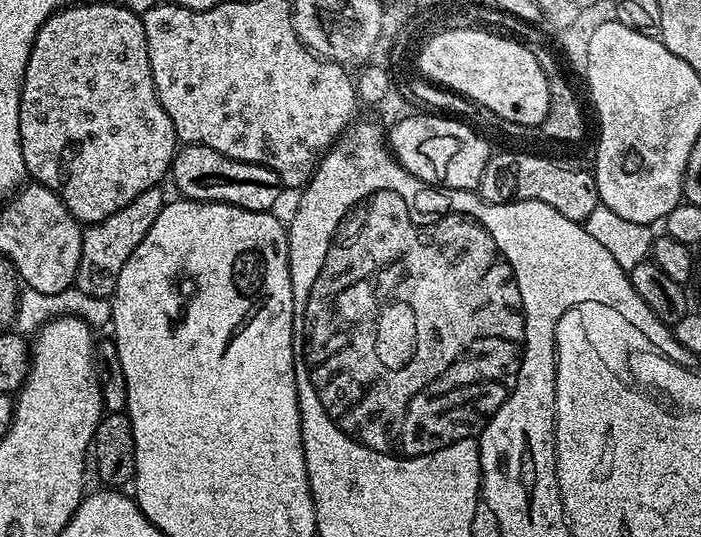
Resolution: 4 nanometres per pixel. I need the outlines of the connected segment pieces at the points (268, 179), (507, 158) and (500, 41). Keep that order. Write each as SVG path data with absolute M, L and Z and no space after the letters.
M185 144L177 151L172 159L170 180L176 183L176 188L185 200L209 200L215 204L233 204L246 210L255 212L272 212L275 204L280 200L282 185L280 176L274 170L270 170L261 164L247 164L234 158L226 158L226 154L218 154L218 150L210 150L210 146L201 144Z
M500 152L489 155L486 170L482 170L482 178L478 194L488 204L512 204L516 200L533 200L546 202L546 206L554 206L558 214L566 214L566 218L583 221L600 205L598 182L591 171L584 168L567 168L548 156L535 156L532 152Z
M444 28L435 36L424 41L419 49L419 75L444 89L451 89L476 104L492 112L497 121L505 120L508 124L517 124L520 128L532 128L543 125L546 110L550 110L550 86L546 86L546 74L542 66L538 66L535 51L506 38L498 38L494 34L486 34L482 30L454 30Z

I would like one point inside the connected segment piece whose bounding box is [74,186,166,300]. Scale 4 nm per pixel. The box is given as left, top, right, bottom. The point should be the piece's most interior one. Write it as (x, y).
(106, 246)

